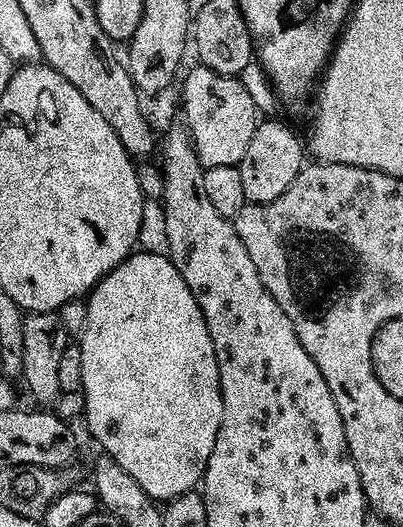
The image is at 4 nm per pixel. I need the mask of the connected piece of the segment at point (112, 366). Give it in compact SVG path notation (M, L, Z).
M138 251L123 265L113 269L107 277L103 277L102 282L88 297L88 327L80 338L80 348L84 359L82 393L84 398L86 397L86 421L90 424L91 435L106 448L105 456L113 459L128 475L132 475L134 482L155 503L169 503L185 497L187 493L195 492L203 484L206 468L212 459L212 451L216 447L216 439L220 435L220 427L224 419L224 399L216 347L212 343L212 335L208 331L204 311L196 295L192 295L188 283L184 283L184 275L180 275L174 262L169 257Z

